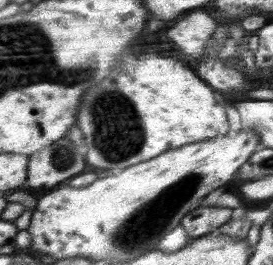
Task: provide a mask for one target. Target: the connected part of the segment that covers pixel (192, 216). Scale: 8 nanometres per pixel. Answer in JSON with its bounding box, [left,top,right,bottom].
[180,208,231,238]

